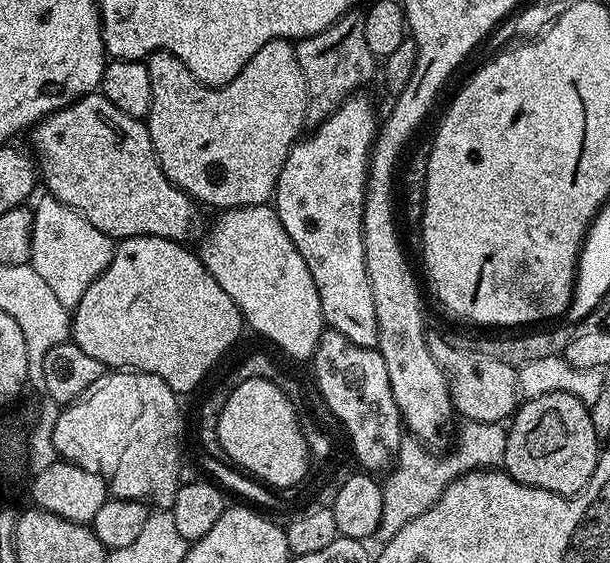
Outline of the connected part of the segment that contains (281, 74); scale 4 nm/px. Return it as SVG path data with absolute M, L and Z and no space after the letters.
M288 40L267 42L267 46L263 46L263 50L259 50L259 54L255 54L255 58L251 58L251 62L247 62L247 66L243 66L241 73L221 88L210 88L208 84L202 84L200 80L194 78L187 65L179 62L179 58L175 58L170 52L153 52L144 63L147 66L147 78L151 78L151 106L147 117L149 133L151 134L155 154L159 158L159 166L163 170L163 174L167 174L169 181L179 190L186 192L190 200L198 205L210 204L211 207L217 208L216 210L269 204L274 199L277 191L277 183L279 182L279 174L283 170L283 162L287 162L289 152L302 135L301 127L306 127L309 114L309 91L307 90L307 82L303 78L303 70L299 66L296 47Z

